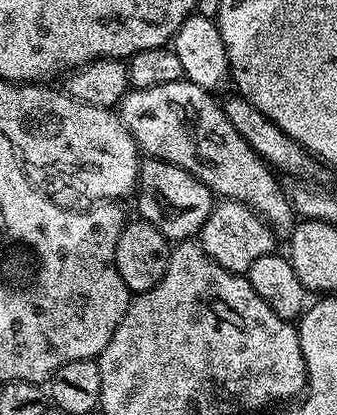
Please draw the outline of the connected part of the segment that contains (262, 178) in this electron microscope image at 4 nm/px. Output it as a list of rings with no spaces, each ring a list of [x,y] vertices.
[[[182,77],[179,81],[171,81],[171,85],[155,85],[151,89],[130,89],[121,98],[119,114],[123,125],[127,125],[138,148],[148,158],[162,159],[179,169],[191,172],[196,179],[203,181],[203,185],[209,187],[214,196],[234,199],[237,203],[247,205],[252,211],[257,212],[273,228],[274,232],[292,231],[295,212],[286,188],[284,186],[281,188],[274,168],[258,155],[256,149],[247,145],[243,137],[239,137],[239,129],[231,125],[224,106],[213,99],[216,98],[210,92]]]

